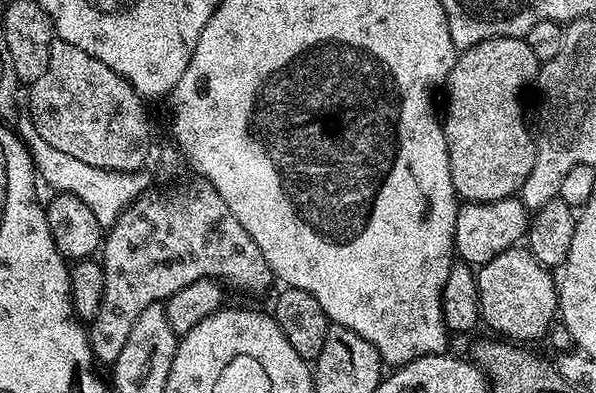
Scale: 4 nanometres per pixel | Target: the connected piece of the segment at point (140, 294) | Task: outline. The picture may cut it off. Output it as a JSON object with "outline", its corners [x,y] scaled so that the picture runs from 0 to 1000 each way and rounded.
{"outline":[[[327,455],[290,489],[250,486],[233,501],[227,519],[216,519],[215,532],[180,583],[171,613],[171,779],[151,824],[154,903],[163,919],[168,913],[174,931],[188,929],[198,901],[205,901],[205,880],[211,880],[211,860],[225,819],[232,819],[232,799],[238,799],[245,779],[284,763],[292,746],[305,738],[305,728],[319,728],[319,718],[361,712],[403,743],[443,743],[460,723],[453,667],[446,667],[440,636],[433,636],[433,616],[413,595],[413,575],[393,555],[372,494],[359,483],[352,461]]]}

